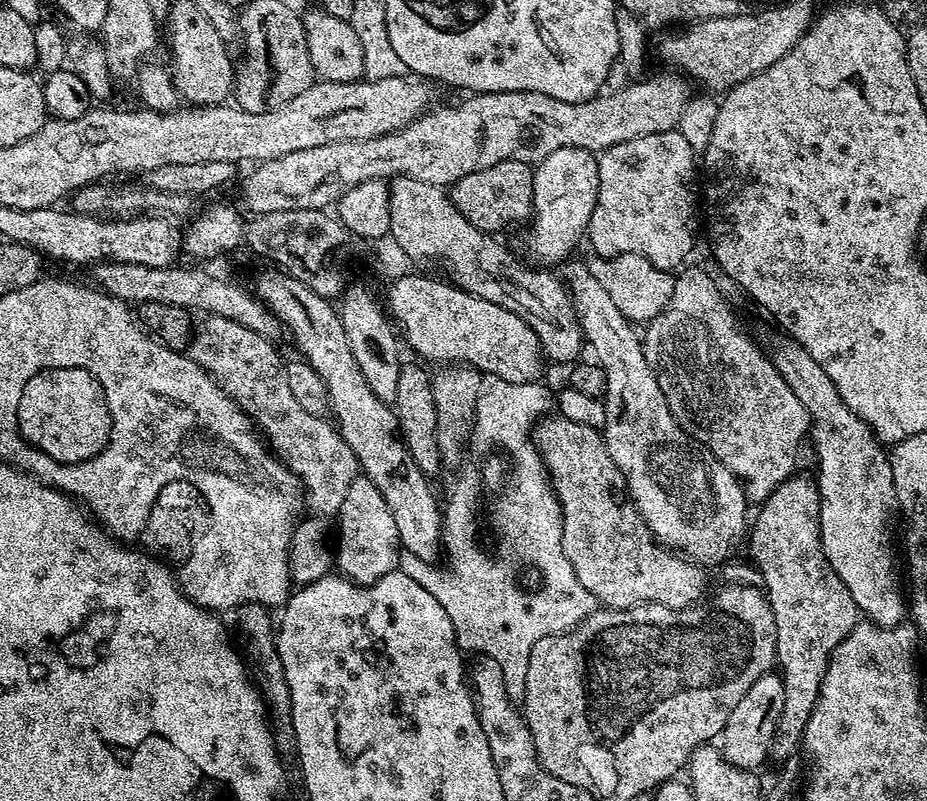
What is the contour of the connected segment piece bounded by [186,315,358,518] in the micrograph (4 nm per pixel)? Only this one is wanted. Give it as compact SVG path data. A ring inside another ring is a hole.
M205 315L202 320L195 325L187 355L199 368L208 371L218 387L263 433L271 451L299 476L306 489L307 507L321 517L335 517L346 490L350 490L350 482L358 475L354 450L346 446L340 429L325 417L308 414L298 406L284 373L285 361L280 360L271 339L230 318Z

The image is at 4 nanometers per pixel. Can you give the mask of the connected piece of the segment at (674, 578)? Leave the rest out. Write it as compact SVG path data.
M545 415L535 425L534 443L560 503L562 550L569 558L578 581L606 608L633 608L635 604L645 602L665 604L667 608L687 608L697 603L705 595L704 587L708 584L705 565L664 547L652 535L634 506L622 470L610 456L603 431L599 427L591 428L580 420L571 420L568 416L552 415Z

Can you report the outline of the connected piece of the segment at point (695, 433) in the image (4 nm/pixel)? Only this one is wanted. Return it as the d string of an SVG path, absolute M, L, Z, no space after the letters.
M700 266L694 268L685 267L679 273L680 277L676 281L671 281L670 291L667 293L664 309L655 316L647 325L648 329L643 329L642 343L644 345L644 353L646 354L646 362L650 362L650 370L654 370L654 374L658 378L658 386L662 386L662 394L668 403L668 409L674 414L674 418L690 435L693 436L698 443L710 449L714 454L714 458L718 458L718 462L722 462L722 466L726 466L744 486L745 497L752 502L762 502L766 498L770 498L770 494L774 494L777 486L793 475L796 464L796 455L800 452L800 443L805 443L806 437L810 432L810 421L808 412L802 406L802 402L798 402L798 398L794 398L794 390L790 390L790 386L786 386L786 382L782 378L782 374L778 374L778 370L772 365L771 359L740 329L740 324L736 321L736 316L732 313L732 308L728 305L729 297L721 293L714 281L708 278Z

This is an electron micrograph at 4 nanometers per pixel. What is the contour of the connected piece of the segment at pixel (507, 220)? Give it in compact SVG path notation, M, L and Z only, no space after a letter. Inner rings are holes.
M507 160L498 162L494 166L486 166L486 170L466 174L466 178L451 185L452 205L459 210L462 218L466 218L483 232L499 233L499 228L504 228L515 220L527 221L531 217L533 171L533 165L526 162Z

